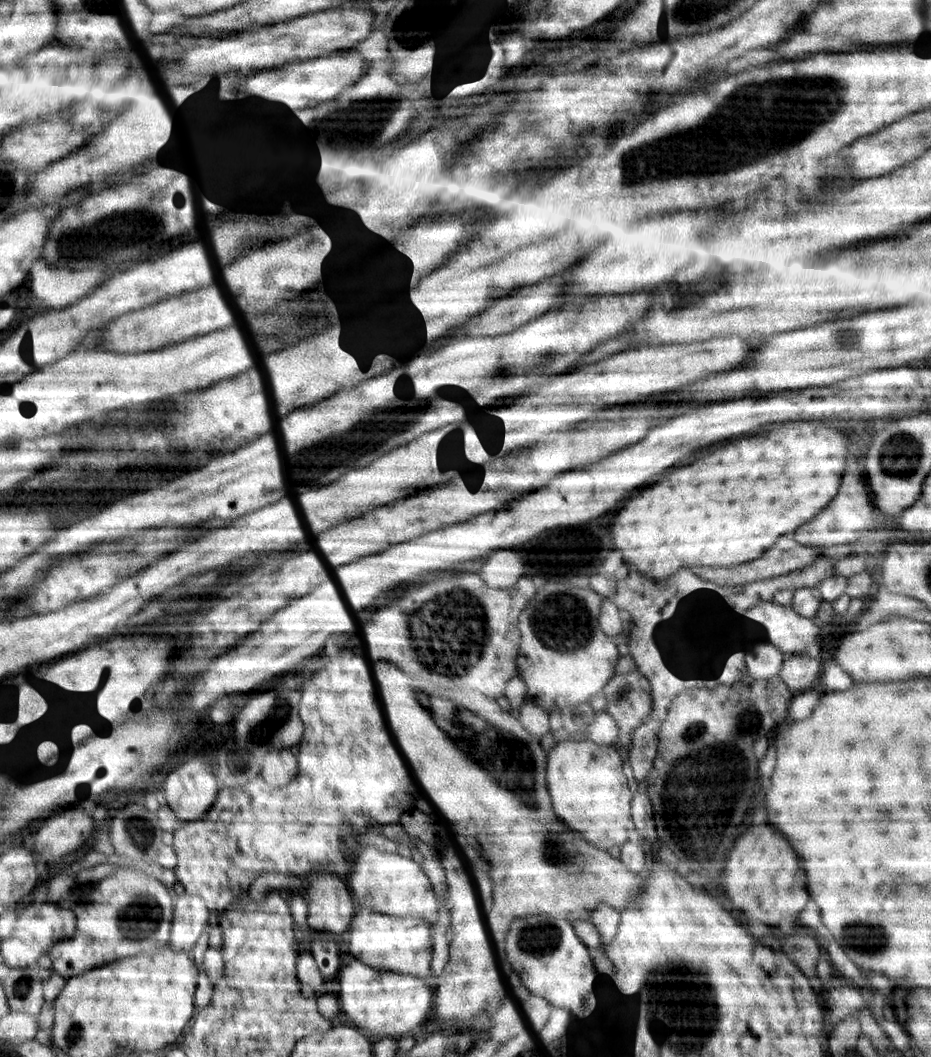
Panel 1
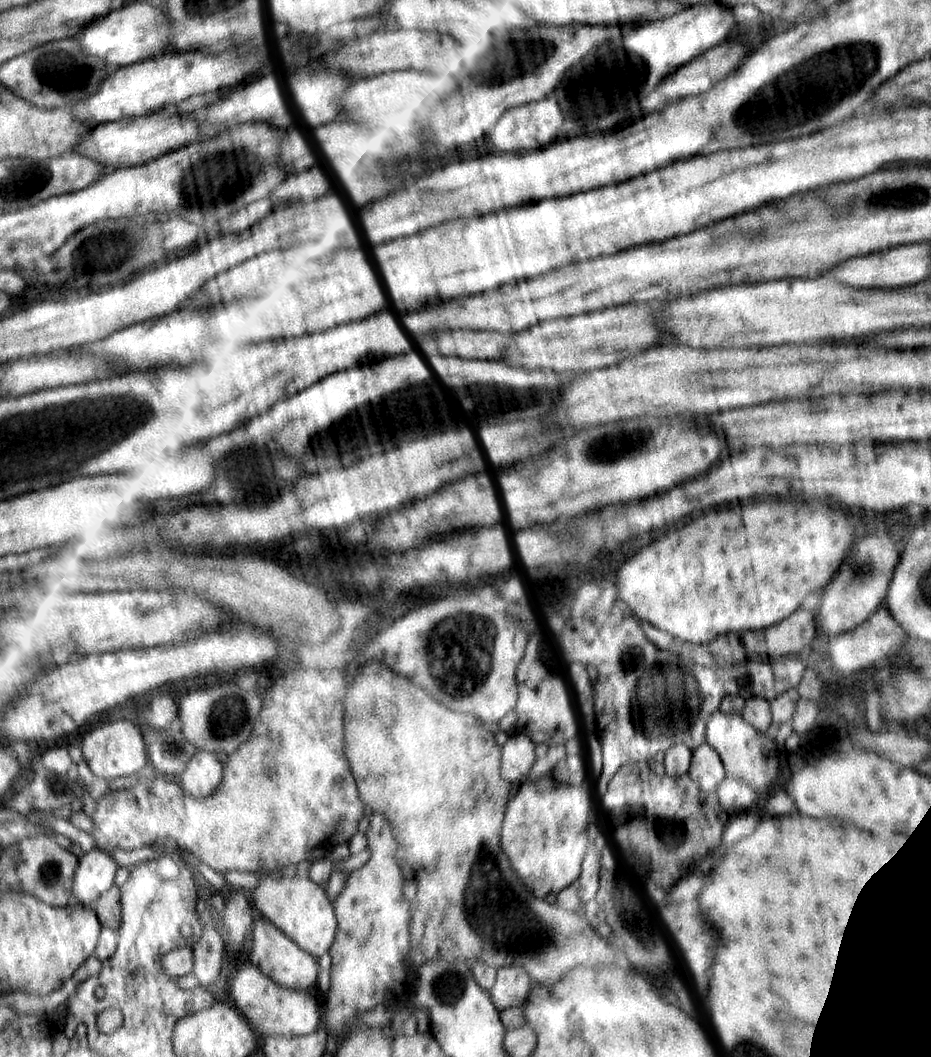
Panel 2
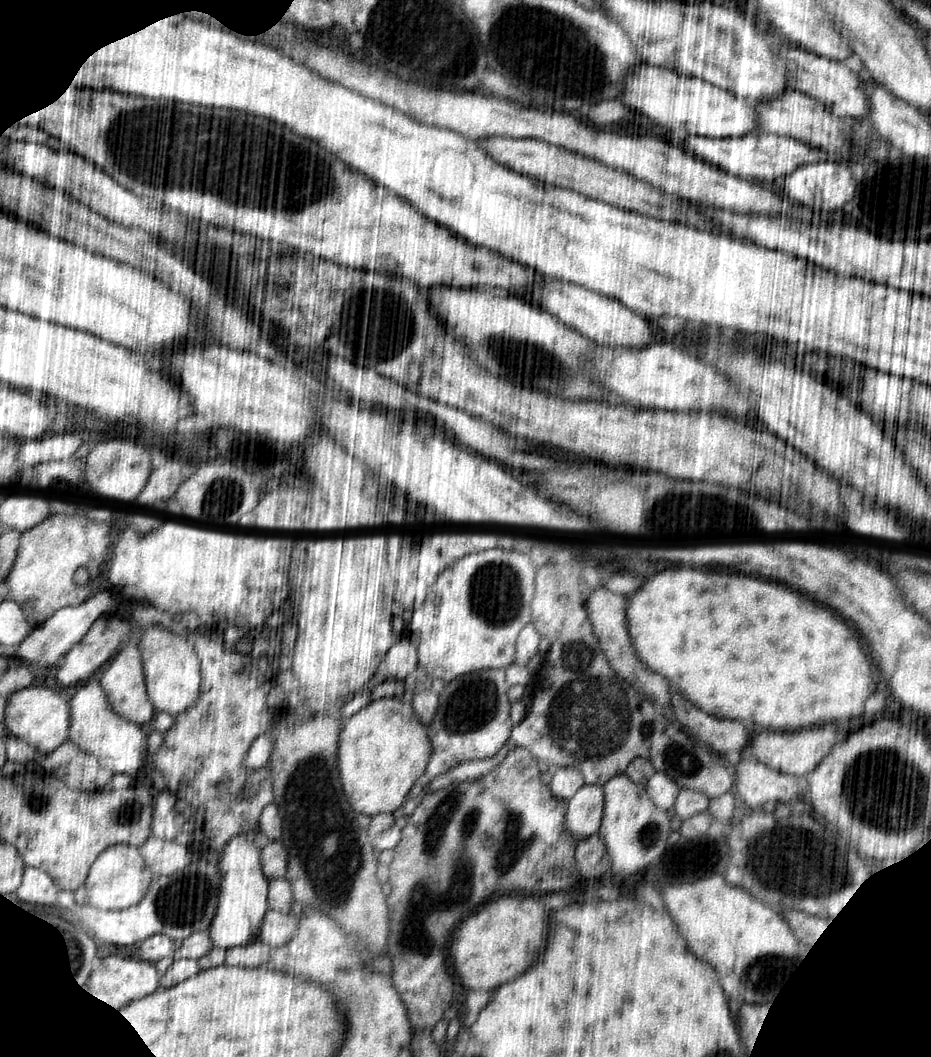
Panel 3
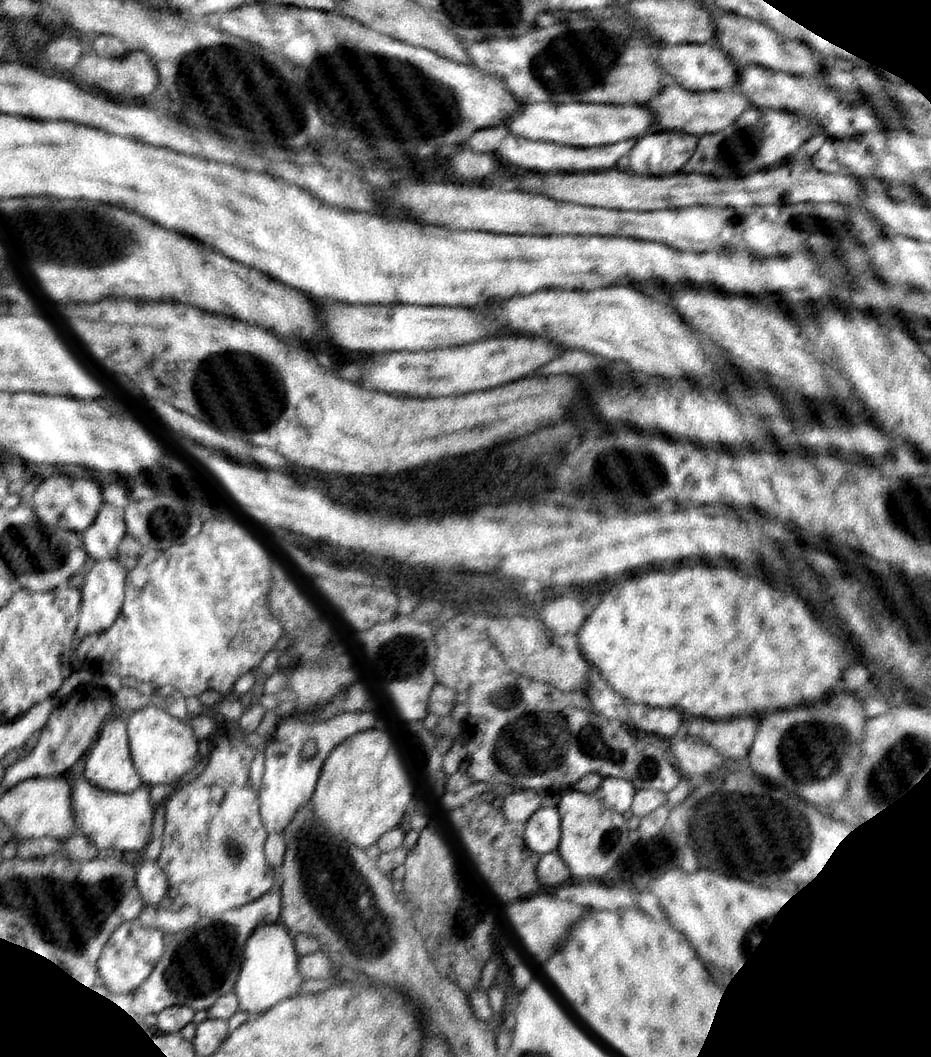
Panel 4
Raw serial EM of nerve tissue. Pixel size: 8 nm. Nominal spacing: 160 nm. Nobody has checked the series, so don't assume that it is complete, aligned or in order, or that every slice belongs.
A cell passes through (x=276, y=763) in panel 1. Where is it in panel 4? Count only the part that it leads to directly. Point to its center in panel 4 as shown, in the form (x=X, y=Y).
(x=104, y=588)

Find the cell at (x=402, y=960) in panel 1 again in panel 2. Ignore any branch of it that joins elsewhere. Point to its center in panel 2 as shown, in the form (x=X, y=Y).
(x=279, y=959)

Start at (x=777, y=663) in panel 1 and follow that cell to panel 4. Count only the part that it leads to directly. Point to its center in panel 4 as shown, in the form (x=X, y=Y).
(x=544, y=835)

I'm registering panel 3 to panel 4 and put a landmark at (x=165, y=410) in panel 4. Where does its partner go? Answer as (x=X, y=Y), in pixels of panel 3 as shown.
(x=300, y=345)

